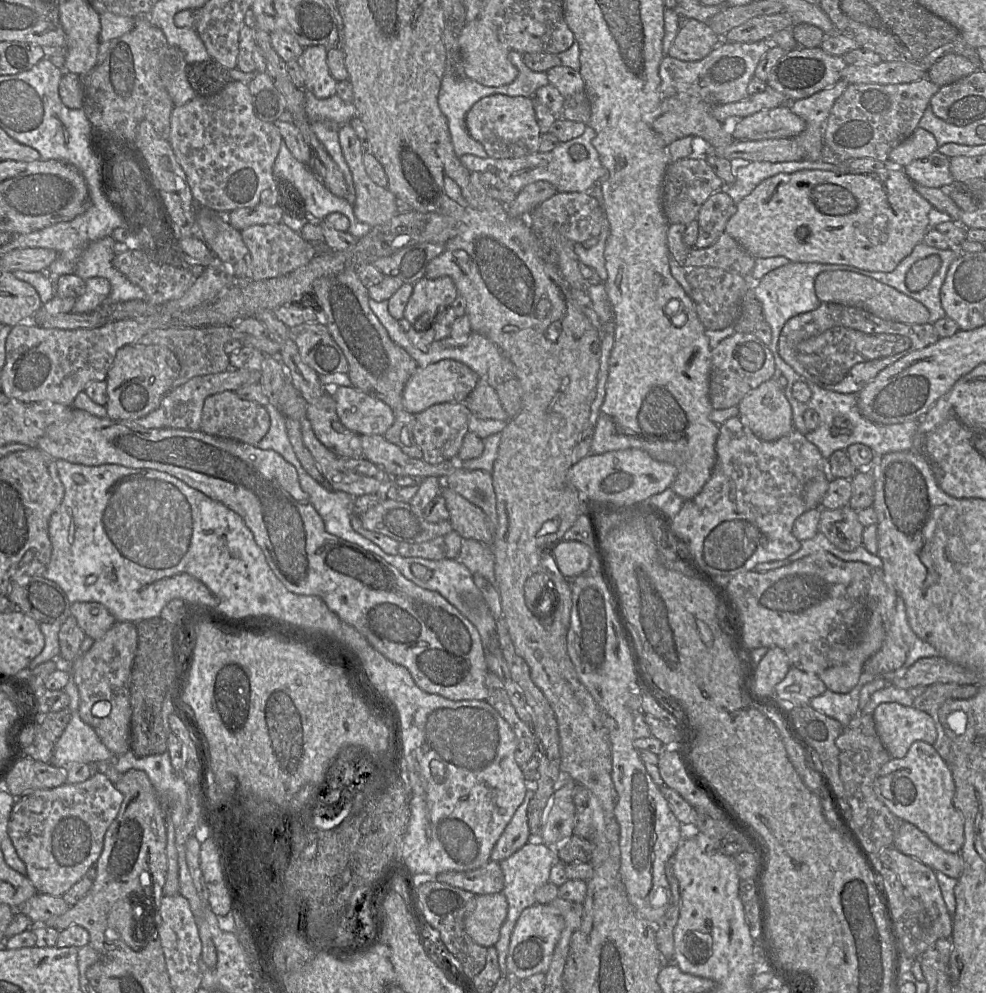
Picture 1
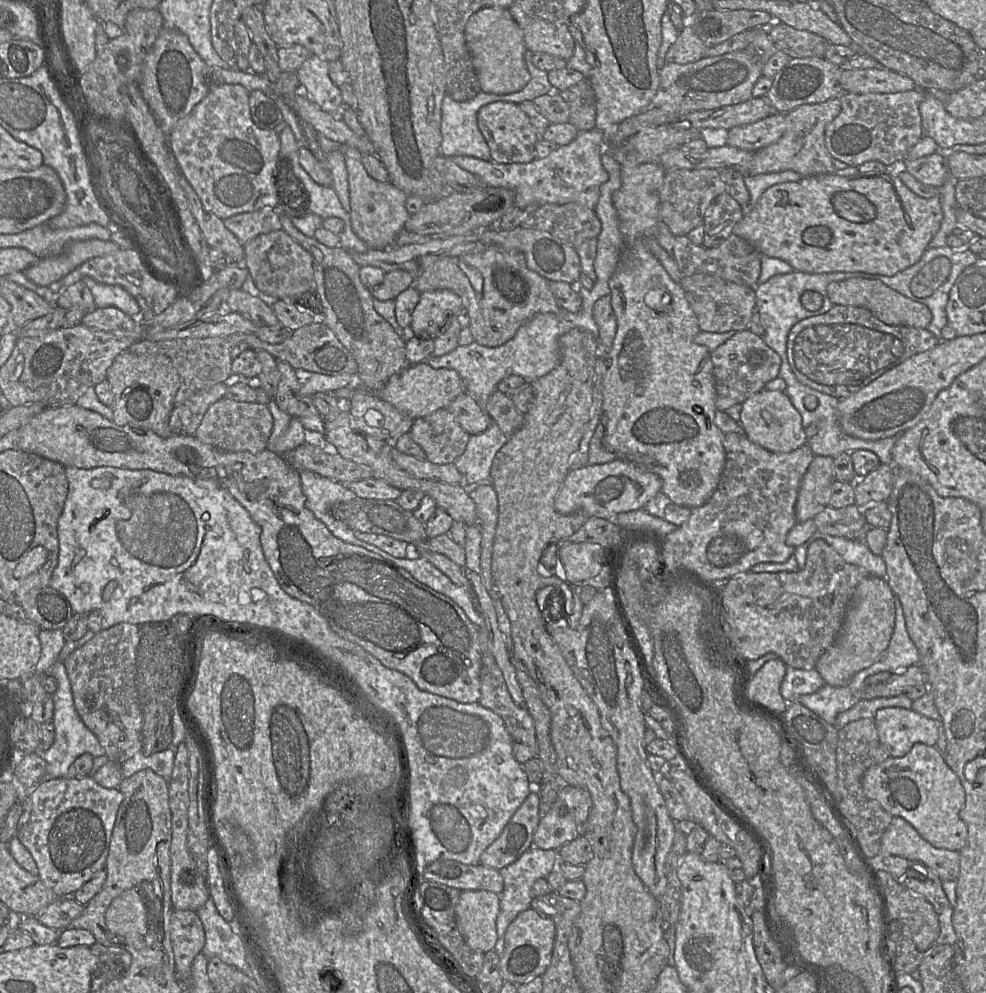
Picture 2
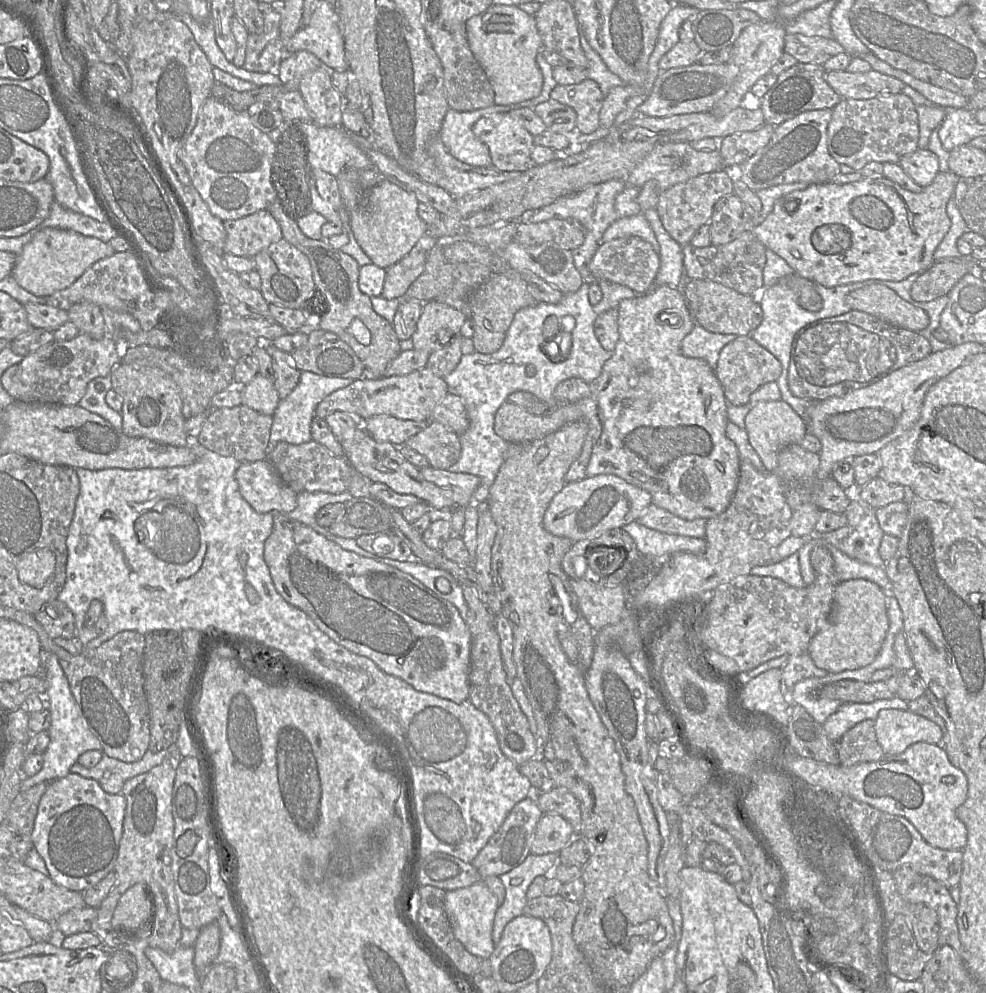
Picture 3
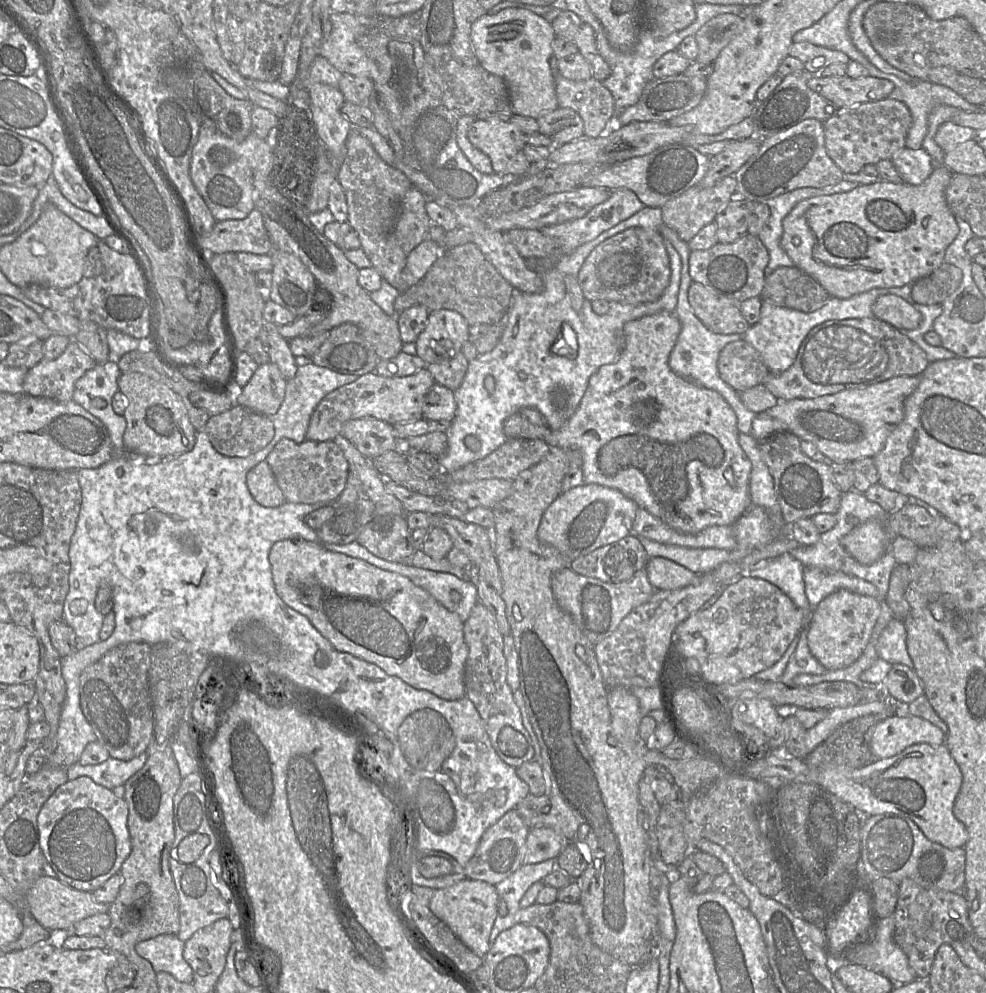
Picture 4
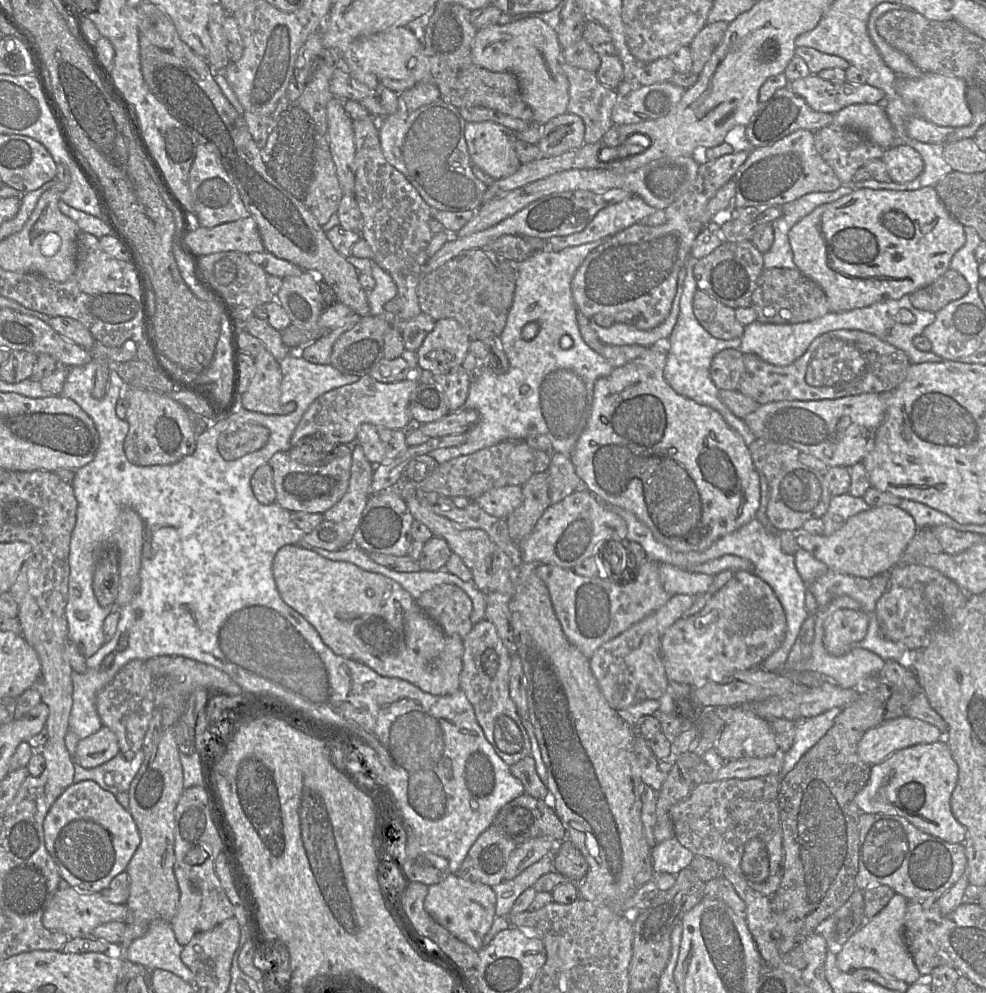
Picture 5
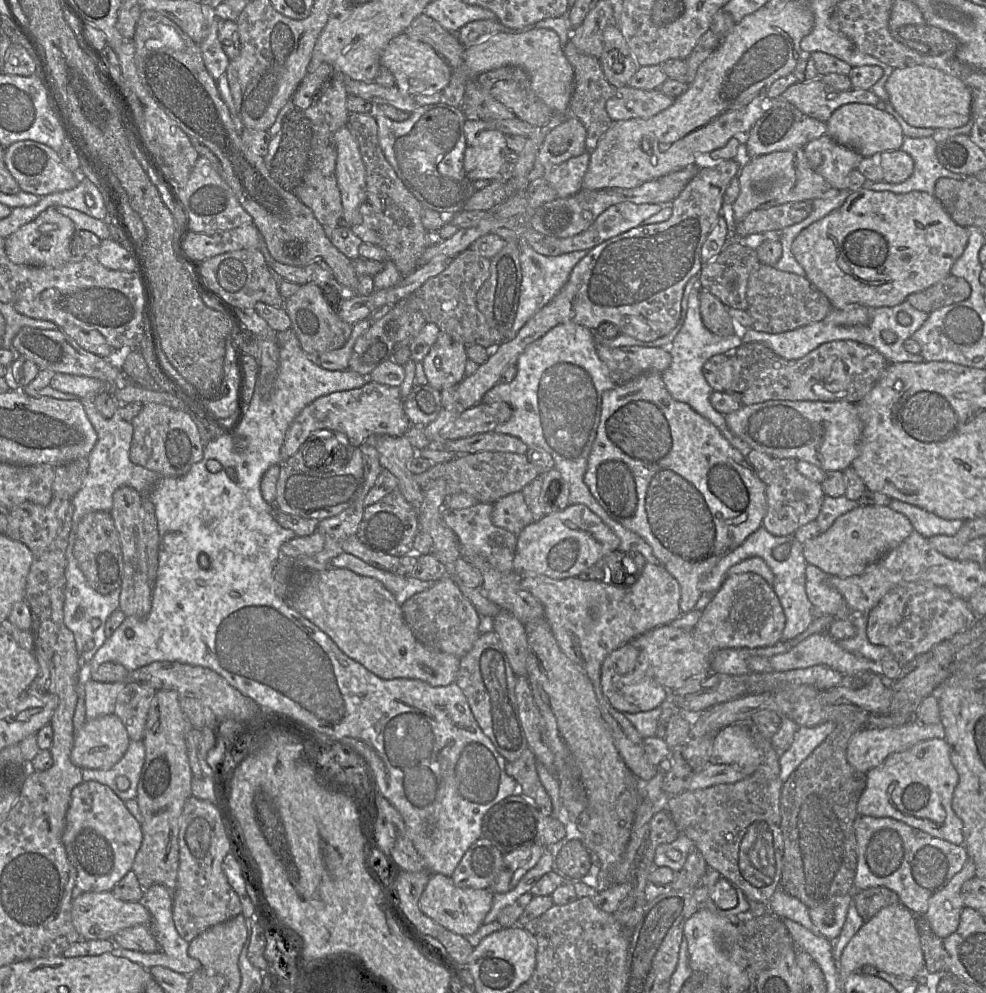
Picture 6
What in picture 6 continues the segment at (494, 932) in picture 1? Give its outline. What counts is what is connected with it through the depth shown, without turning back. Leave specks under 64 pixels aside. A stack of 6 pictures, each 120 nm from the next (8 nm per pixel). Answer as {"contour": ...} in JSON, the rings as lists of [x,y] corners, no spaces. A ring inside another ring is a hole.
{"contour":[[[431,874],[420,897],[419,908],[423,914],[447,930],[468,936],[475,933],[483,924],[492,907],[493,895],[489,889],[460,888],[453,883],[451,877]]]}

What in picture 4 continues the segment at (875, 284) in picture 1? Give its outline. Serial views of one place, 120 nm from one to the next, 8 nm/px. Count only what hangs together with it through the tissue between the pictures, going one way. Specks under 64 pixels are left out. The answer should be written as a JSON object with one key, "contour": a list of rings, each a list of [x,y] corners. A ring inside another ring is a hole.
{"contour":[[[894,294],[879,296],[872,305],[873,316],[898,330],[916,329],[922,315],[906,300]]]}

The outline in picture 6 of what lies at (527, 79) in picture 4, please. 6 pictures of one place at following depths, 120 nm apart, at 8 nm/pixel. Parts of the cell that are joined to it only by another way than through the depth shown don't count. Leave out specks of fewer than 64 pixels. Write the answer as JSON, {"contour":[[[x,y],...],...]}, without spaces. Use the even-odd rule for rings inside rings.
{"contour":[[[535,28],[521,33],[498,32],[485,41],[466,47],[463,63],[452,74],[442,91],[442,101],[459,107],[466,83],[471,79],[503,66],[517,66],[526,71],[535,94],[557,115],[569,115],[569,106],[574,90],[574,71],[566,59],[557,33],[547,28]]]}

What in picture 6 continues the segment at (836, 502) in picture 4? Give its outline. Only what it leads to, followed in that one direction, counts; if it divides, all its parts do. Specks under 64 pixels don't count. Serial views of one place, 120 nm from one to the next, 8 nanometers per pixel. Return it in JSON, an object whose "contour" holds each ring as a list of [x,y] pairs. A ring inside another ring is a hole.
{"contour":[[[754,449],[749,452],[747,459],[765,484],[767,512],[762,525],[769,533],[775,536],[792,536],[799,527],[816,520],[825,493],[820,483],[806,478],[797,470],[796,459],[774,458]]]}

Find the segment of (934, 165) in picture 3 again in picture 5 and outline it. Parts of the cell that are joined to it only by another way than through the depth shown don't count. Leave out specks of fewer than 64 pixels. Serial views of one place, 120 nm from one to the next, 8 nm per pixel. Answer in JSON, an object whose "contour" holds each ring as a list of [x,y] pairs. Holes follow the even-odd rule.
{"contour":[[[895,144],[884,151],[881,160],[886,165],[890,180],[895,183],[911,182],[924,170],[921,155],[909,145]]]}

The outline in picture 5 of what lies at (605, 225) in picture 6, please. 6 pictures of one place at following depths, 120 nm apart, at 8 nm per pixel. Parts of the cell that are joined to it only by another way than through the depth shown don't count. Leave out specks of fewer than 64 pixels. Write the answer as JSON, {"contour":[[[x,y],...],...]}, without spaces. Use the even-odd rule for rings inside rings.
{"contour":[[[631,195],[625,200],[601,209],[593,220],[580,232],[567,236],[553,236],[548,239],[548,248],[560,251],[611,237],[624,229],[642,222],[656,212],[641,197]]]}

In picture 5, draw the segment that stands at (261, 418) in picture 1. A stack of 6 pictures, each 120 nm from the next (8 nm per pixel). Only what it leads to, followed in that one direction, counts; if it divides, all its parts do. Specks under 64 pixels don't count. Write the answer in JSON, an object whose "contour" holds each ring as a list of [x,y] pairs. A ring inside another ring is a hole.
{"contour":[[[254,422],[230,423],[219,435],[217,448],[227,461],[237,460],[261,449],[269,439],[269,430]]]}

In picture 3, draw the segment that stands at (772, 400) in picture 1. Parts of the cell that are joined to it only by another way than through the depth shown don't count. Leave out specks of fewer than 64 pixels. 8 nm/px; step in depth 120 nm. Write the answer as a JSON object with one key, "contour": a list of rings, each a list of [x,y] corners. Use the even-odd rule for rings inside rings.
{"contour":[[[783,400],[763,401],[751,406],[745,416],[745,431],[750,445],[760,458],[766,471],[773,471],[777,465],[779,451],[791,444],[799,444],[806,434],[806,423],[792,407]]]}

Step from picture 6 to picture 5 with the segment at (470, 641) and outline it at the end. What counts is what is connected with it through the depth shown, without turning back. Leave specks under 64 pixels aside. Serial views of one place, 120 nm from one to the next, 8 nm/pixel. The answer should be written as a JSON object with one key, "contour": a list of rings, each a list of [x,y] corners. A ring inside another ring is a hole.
{"contour":[[[439,585],[423,592],[415,600],[447,635],[458,635],[463,639],[471,631],[472,601],[458,586]]]}

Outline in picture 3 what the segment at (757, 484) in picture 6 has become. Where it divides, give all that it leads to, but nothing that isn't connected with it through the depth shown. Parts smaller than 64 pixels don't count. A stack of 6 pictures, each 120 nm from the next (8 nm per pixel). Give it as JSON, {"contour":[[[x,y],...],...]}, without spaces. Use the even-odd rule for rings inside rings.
{"contour":[[[667,285],[654,286],[644,294],[638,294],[633,298],[622,300],[617,310],[619,338],[612,356],[604,363],[600,376],[591,385],[589,396],[575,403],[558,404],[544,415],[534,415],[527,409],[507,400],[498,408],[495,414],[494,430],[498,436],[509,443],[526,444],[544,438],[569,423],[584,421],[588,425],[588,431],[591,431],[593,436],[592,453],[586,469],[587,476],[591,477],[599,474],[616,475],[628,483],[647,491],[654,505],[684,520],[698,518],[708,520],[714,518],[727,509],[735,494],[739,477],[740,457],[735,444],[727,438],[725,433],[728,422],[727,401],[714,370],[706,361],[699,358],[689,358],[681,353],[681,342],[692,330],[694,323],[687,308],[684,294],[677,288],[671,288]]]}

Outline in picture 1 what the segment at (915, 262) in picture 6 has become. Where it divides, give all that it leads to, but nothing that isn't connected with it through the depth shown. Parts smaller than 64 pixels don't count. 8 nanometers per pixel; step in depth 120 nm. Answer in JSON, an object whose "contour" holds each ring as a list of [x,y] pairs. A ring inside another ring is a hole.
{"contour":[[[904,167],[885,168],[881,171],[842,168],[838,171],[804,169],[793,173],[778,173],[760,182],[753,191],[736,204],[736,212],[728,220],[724,233],[729,234],[754,258],[784,256],[790,262],[851,265],[871,272],[892,272],[914,247],[922,243],[927,231],[933,227],[932,205],[915,189],[914,183],[904,172]]]}

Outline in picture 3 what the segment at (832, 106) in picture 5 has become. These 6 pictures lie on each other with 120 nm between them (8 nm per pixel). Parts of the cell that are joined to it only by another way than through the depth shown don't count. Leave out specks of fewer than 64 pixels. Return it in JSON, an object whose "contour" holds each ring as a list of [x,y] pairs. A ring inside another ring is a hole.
{"contour":[[[875,70],[863,73],[830,71],[826,82],[842,99],[867,100],[902,93],[905,84],[892,76]]]}

